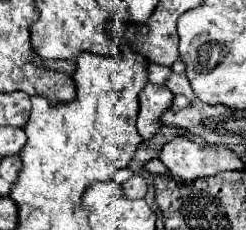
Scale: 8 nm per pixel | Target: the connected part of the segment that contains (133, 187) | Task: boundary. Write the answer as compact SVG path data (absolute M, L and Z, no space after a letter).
M133 175L125 185L123 185L123 193L127 199L143 199L147 193L147 183L143 177Z

